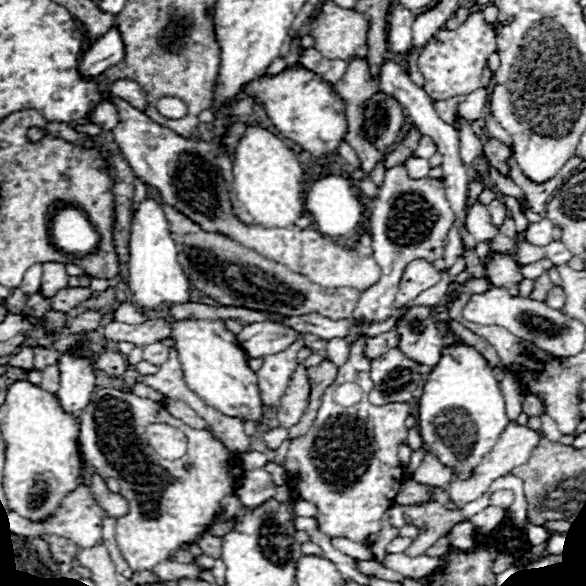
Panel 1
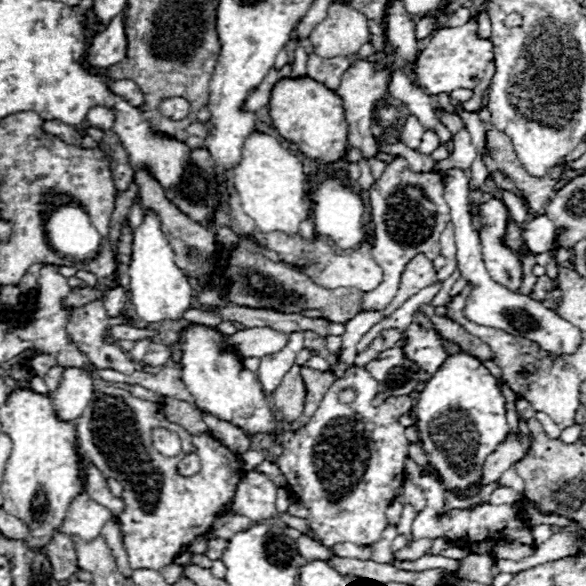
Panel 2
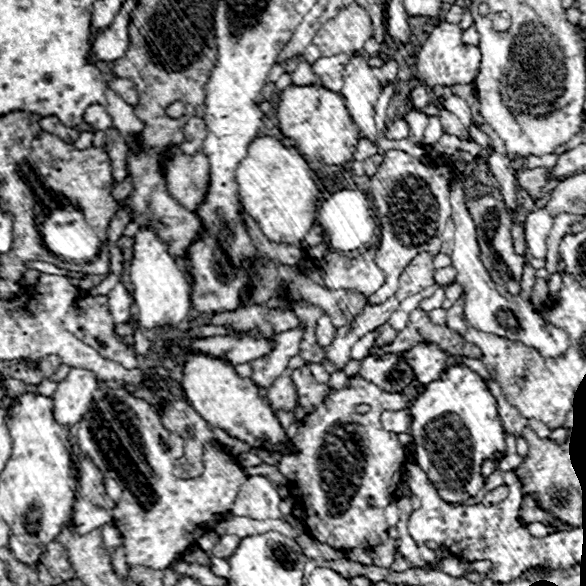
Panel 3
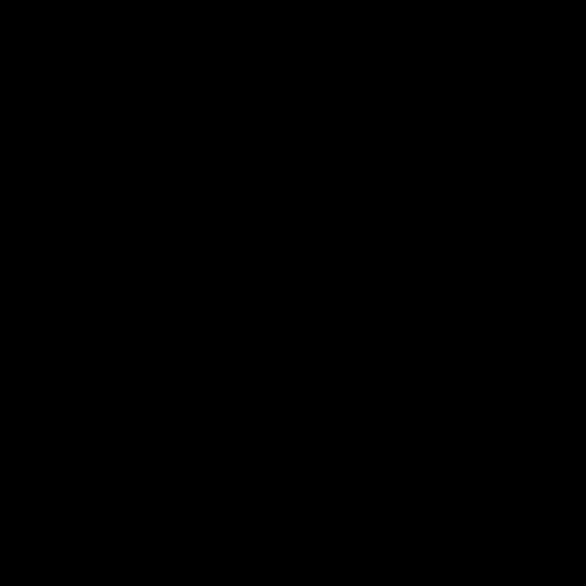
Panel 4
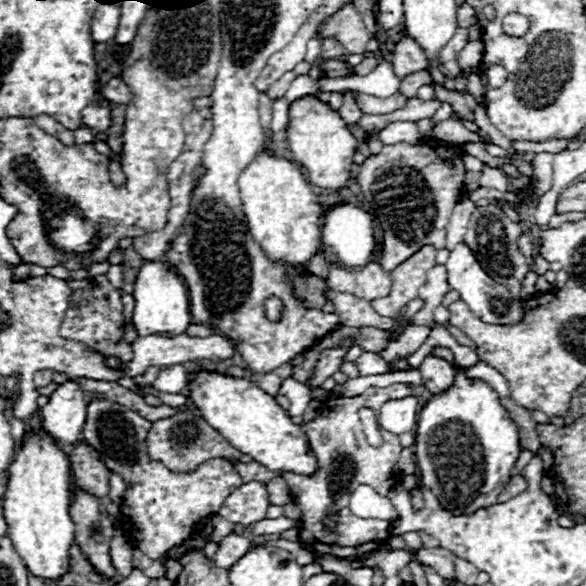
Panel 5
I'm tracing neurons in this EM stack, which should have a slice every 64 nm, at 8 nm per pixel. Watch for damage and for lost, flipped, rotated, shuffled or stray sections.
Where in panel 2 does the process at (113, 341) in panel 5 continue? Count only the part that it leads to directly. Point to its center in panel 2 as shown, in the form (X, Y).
(87, 325)

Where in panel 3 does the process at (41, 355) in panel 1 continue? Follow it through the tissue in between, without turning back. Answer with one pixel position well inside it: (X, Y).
(49, 365)

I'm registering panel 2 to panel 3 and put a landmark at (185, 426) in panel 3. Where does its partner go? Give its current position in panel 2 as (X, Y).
(185, 424)

